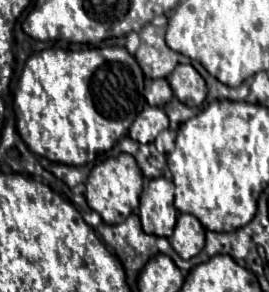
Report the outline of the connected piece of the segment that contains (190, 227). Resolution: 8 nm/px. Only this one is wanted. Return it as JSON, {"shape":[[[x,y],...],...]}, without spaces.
{"shape":[[[180,214],[178,224],[174,228],[174,234],[170,236],[170,244],[176,250],[176,254],[184,260],[190,260],[196,256],[204,246],[204,226],[200,220],[192,214]]]}

